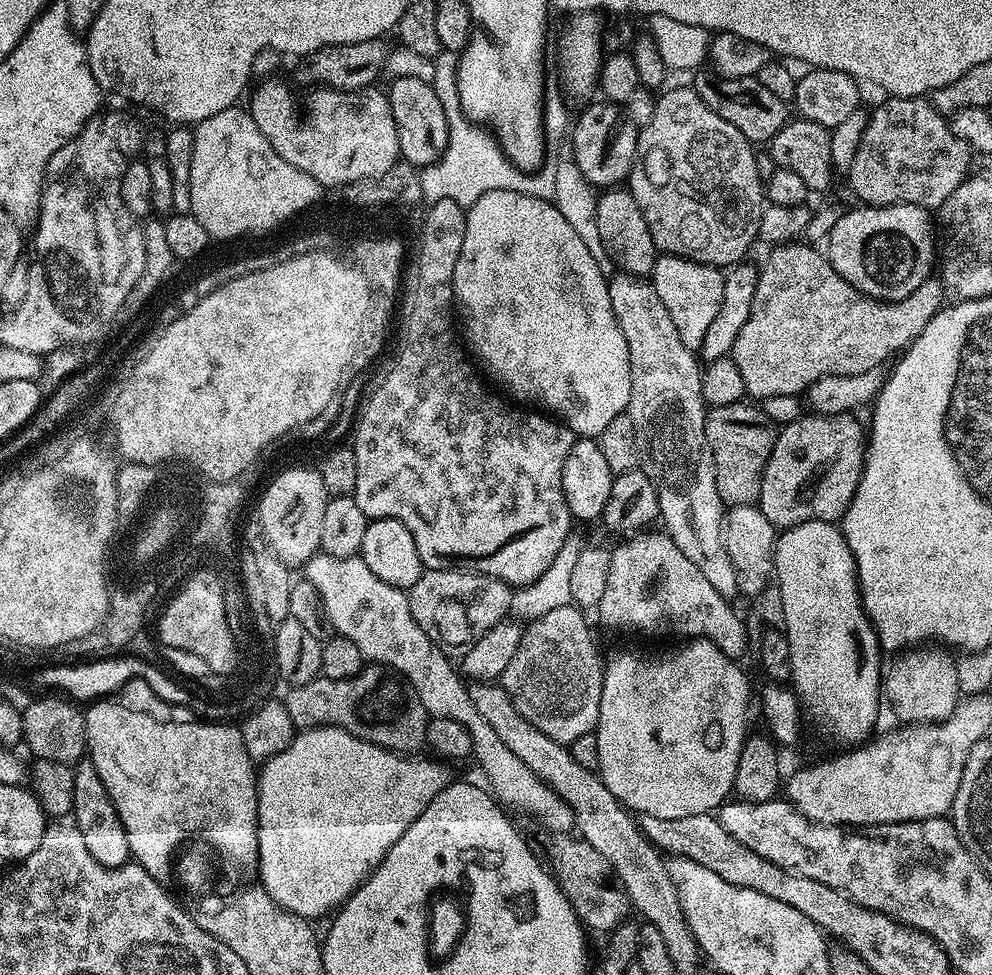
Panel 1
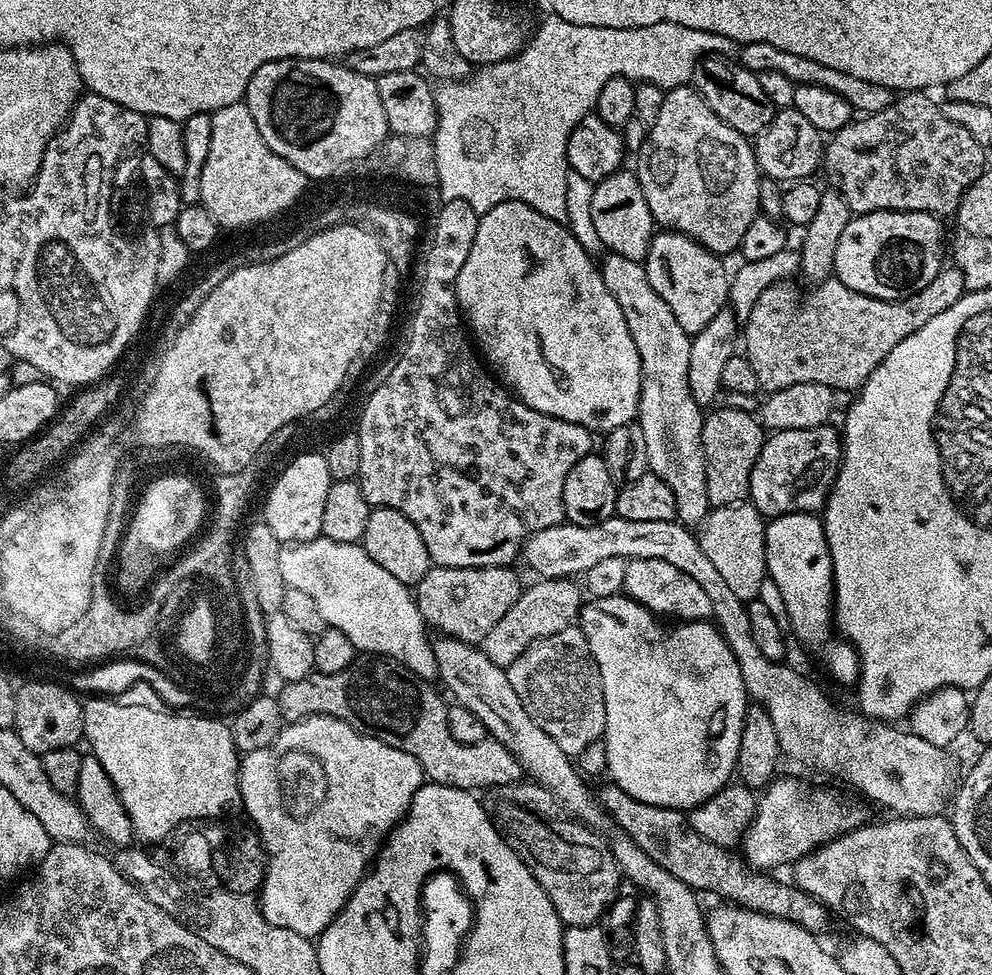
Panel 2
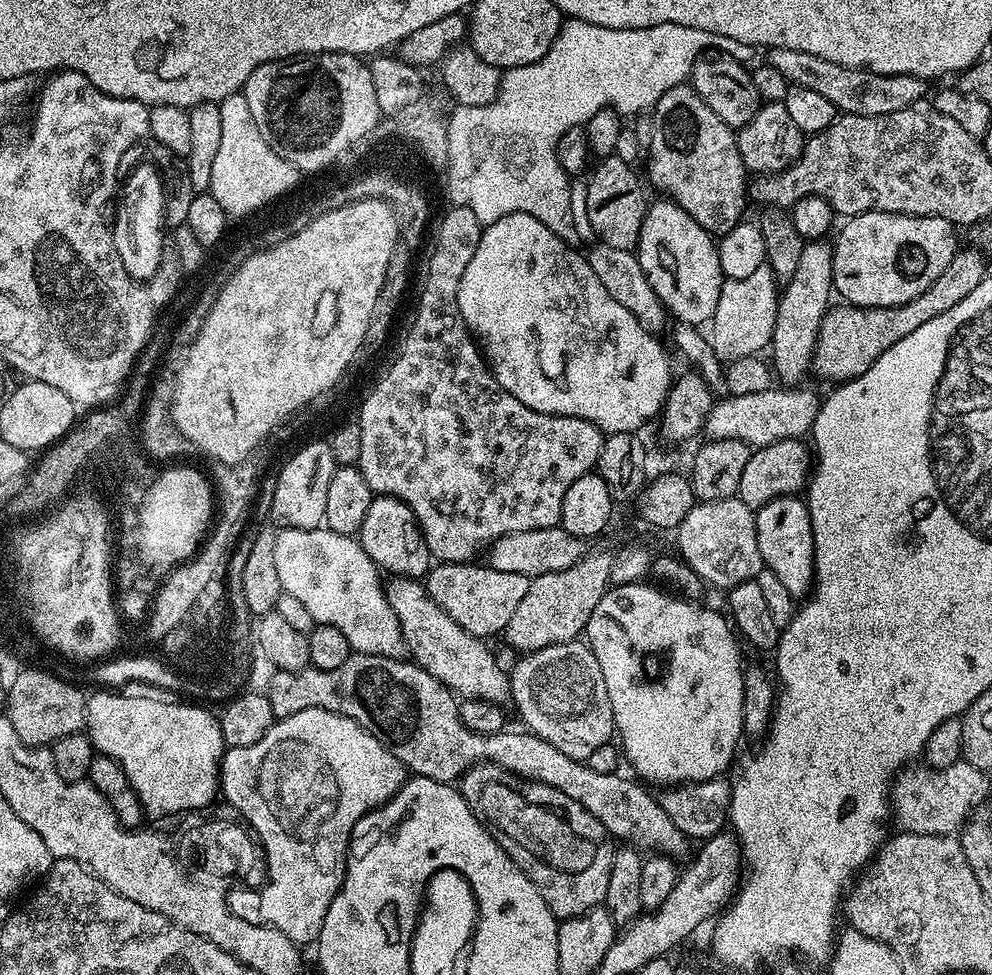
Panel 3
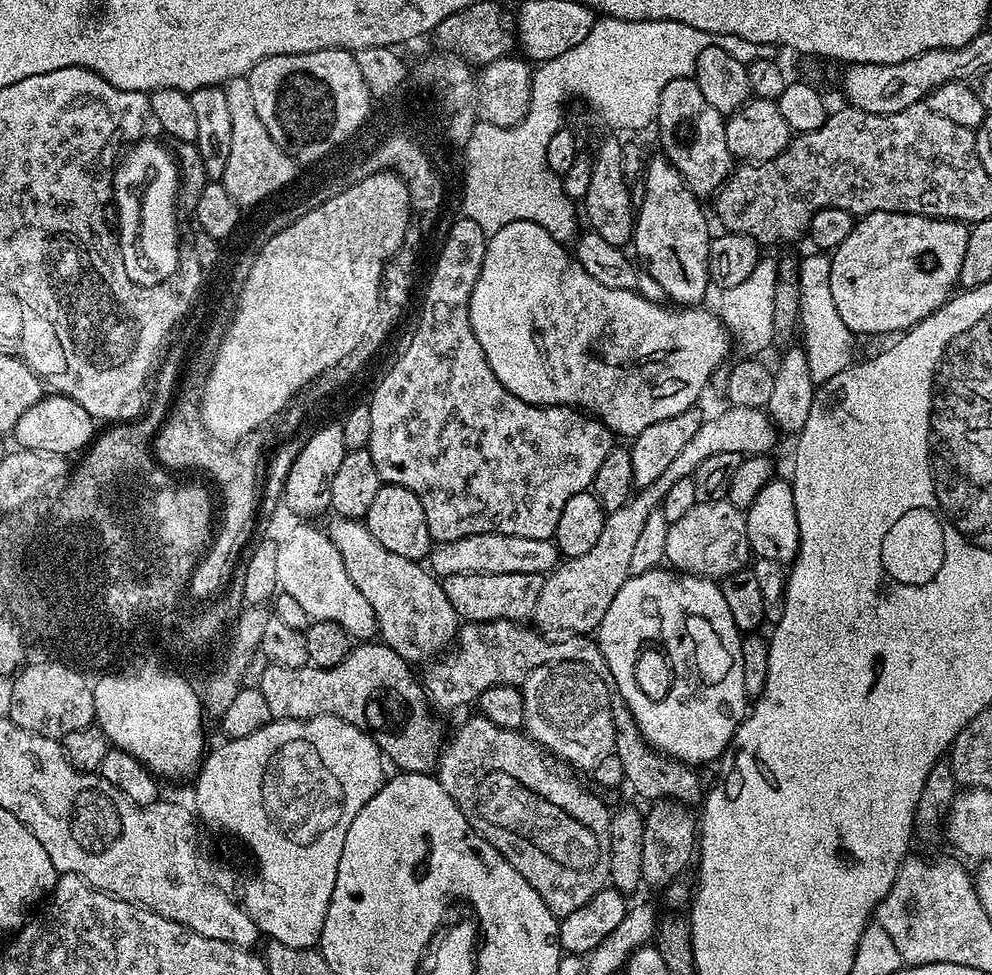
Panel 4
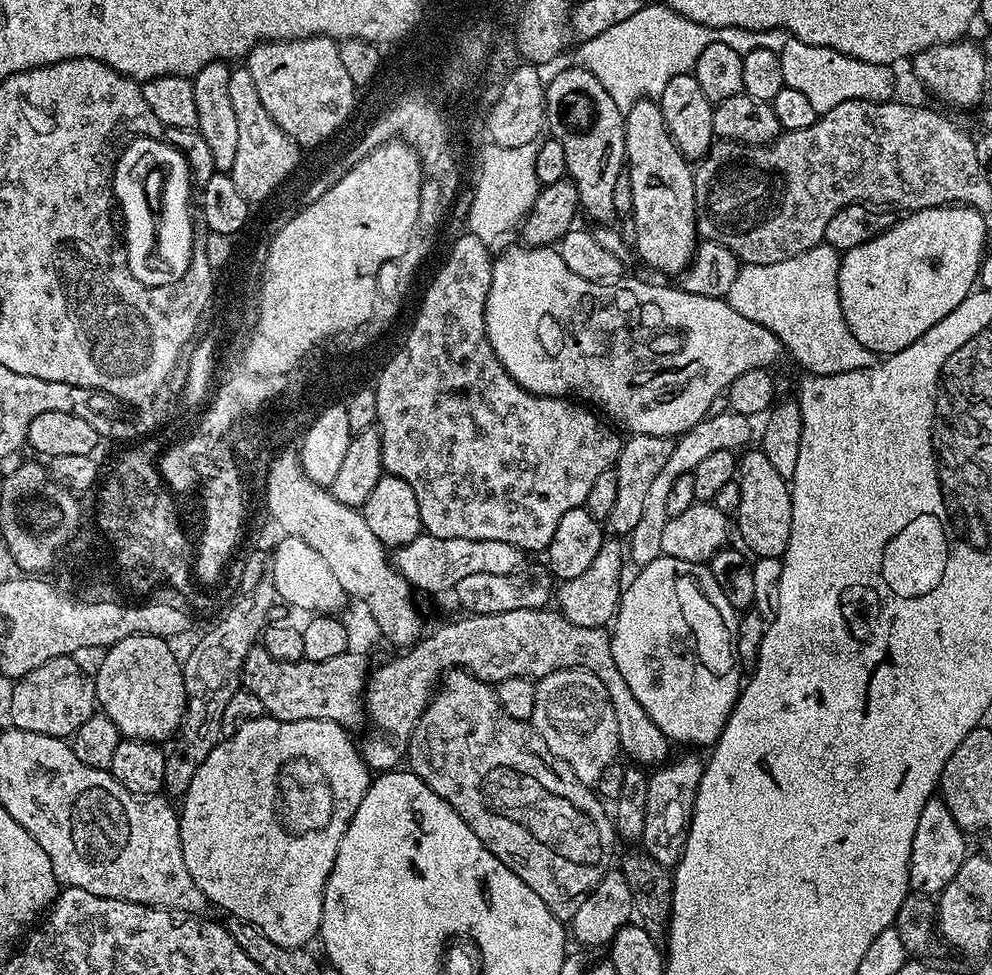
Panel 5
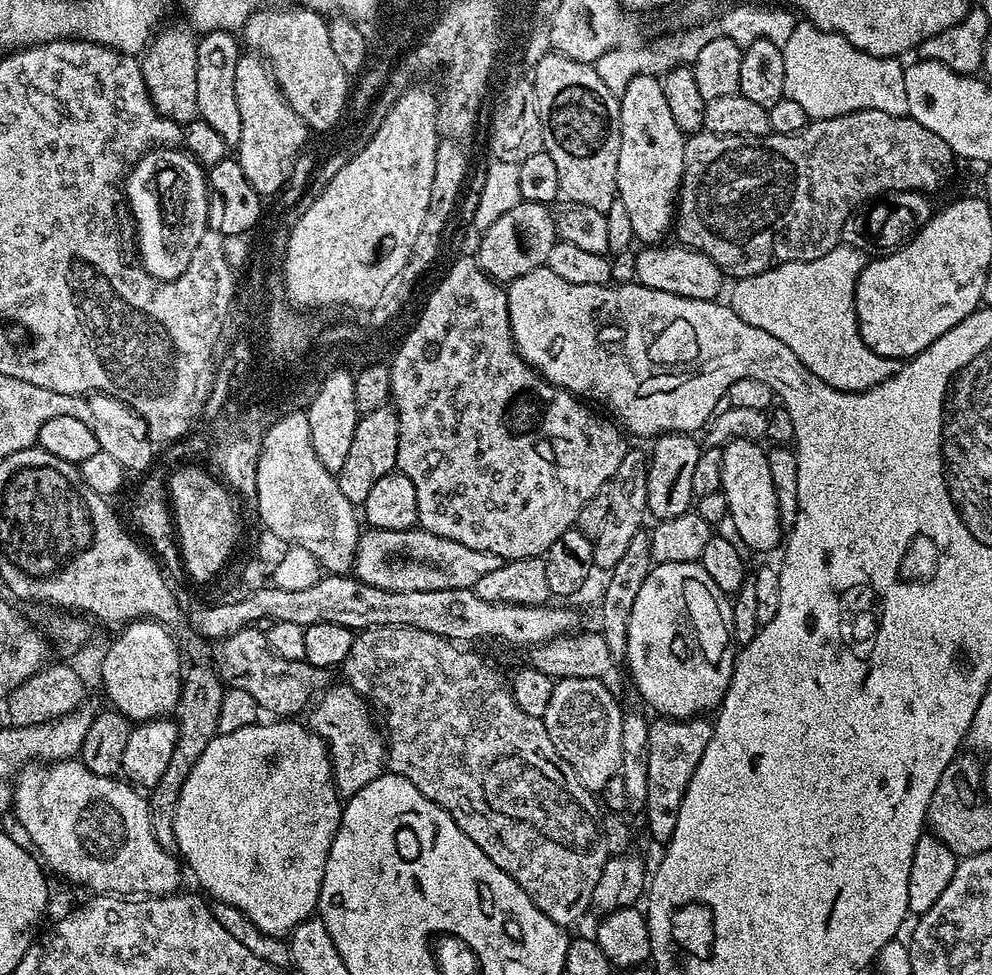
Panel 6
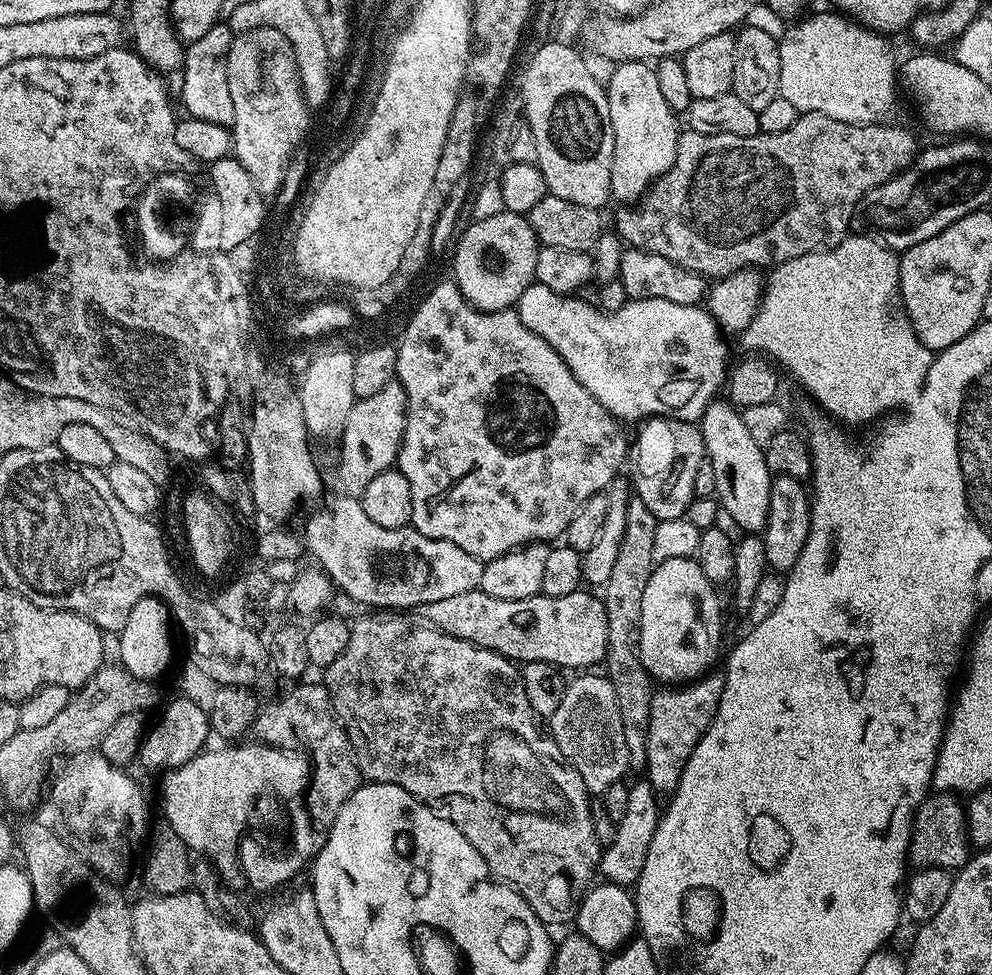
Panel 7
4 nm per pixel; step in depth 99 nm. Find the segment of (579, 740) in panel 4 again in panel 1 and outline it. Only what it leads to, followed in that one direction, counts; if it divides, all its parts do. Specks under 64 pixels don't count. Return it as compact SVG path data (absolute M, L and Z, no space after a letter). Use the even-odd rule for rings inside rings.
M565 602L531 621L521 635L514 658L510 658L510 666L506 666L499 679L510 702L514 702L518 714L522 714L522 718L526 718L530 726L538 726L542 734L565 746L571 746L574 738L582 738L582 734L596 731L598 710L602 706L605 661L602 656L600 660L596 640L592 637L592 632L588 629L588 620L584 616L587 615L575 604Z

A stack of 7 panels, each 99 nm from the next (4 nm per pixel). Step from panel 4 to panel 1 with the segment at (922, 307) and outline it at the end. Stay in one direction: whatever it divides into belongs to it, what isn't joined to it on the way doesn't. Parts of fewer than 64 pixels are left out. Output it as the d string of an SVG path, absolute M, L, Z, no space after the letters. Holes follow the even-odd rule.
M886 204L883 206L856 206L853 212L840 216L832 224L828 232L828 260L859 292L873 296L876 300L895 302L906 298L906 294L914 294L922 282L933 275L934 265L938 260L938 244L932 241L934 220L930 217L929 209L919 208L913 204Z

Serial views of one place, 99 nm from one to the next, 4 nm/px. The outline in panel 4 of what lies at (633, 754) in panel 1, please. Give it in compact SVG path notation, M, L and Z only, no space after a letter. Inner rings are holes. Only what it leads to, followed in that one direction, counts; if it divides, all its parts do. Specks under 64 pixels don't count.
M664 566L650 570L646 574L629 576L622 590L614 594L614 602L610 602L610 607L606 609L606 614L594 633L594 639L600 645L602 658L606 658L608 676L614 685L615 695L621 696L626 706L630 706L630 714L634 714L638 722L638 730L642 730L644 739L652 747L666 756L682 761L683 764L701 766L700 764L708 764L711 760L712 763L719 761L724 751L728 749L728 745L732 743L738 726L744 721L750 708L750 700L743 688L742 646L740 645L742 633L738 626L734 626L734 617L730 615L730 609L726 606L726 598L722 598L722 590L715 579L681 574L679 571L669 570Z

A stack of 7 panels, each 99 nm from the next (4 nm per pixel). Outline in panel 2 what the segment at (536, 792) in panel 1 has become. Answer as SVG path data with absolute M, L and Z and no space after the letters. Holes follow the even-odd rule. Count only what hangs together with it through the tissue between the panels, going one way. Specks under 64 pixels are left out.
M319 536L302 544L281 545L278 562L285 585L301 590L314 599L324 622L346 634L359 653L397 661L425 682L433 681L438 676L433 641L428 636L429 629L417 608L411 589L387 573L378 562L374 562L366 554L363 545L334 542L333 539Z

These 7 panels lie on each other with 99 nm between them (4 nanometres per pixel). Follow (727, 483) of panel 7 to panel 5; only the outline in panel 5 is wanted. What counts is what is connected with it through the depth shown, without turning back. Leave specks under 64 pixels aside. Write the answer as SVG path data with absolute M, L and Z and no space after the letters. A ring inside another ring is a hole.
M748 450L738 460L738 483L740 501L734 514L734 524L740 527L740 536L745 544L743 547L756 558L783 557L792 533L792 490L789 481L774 470L774 465L764 452Z

